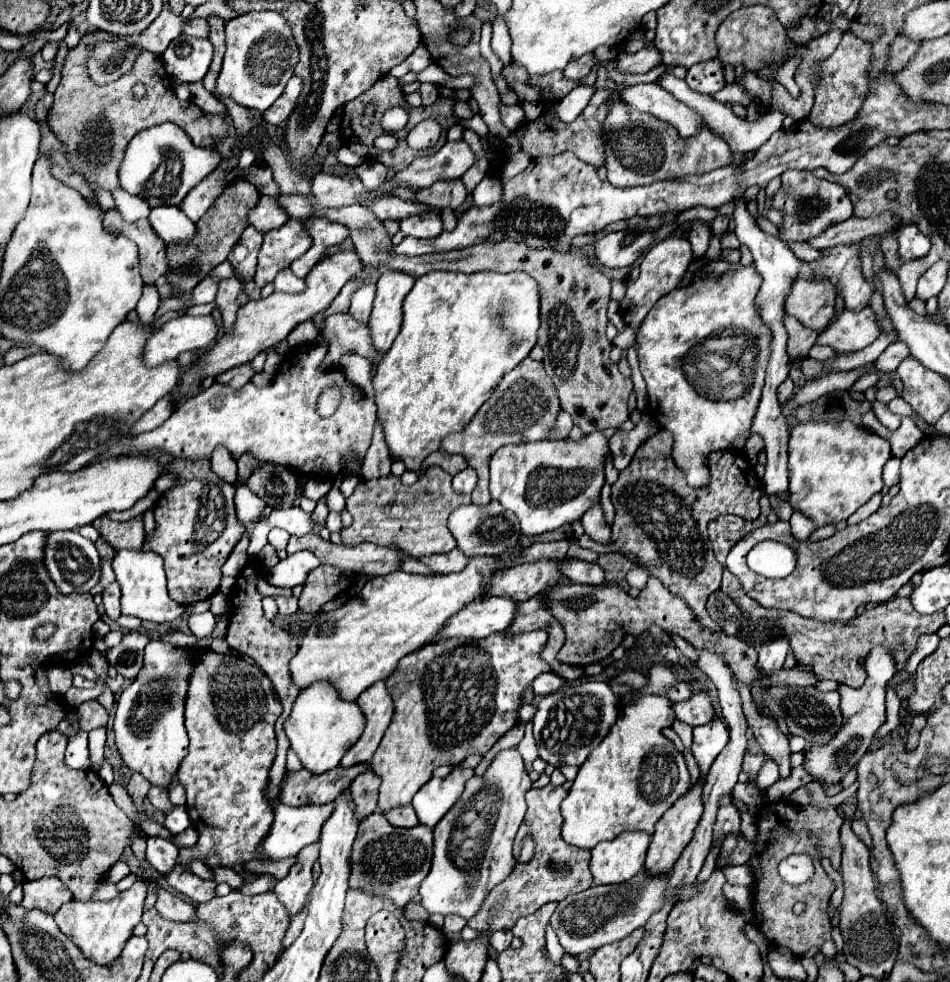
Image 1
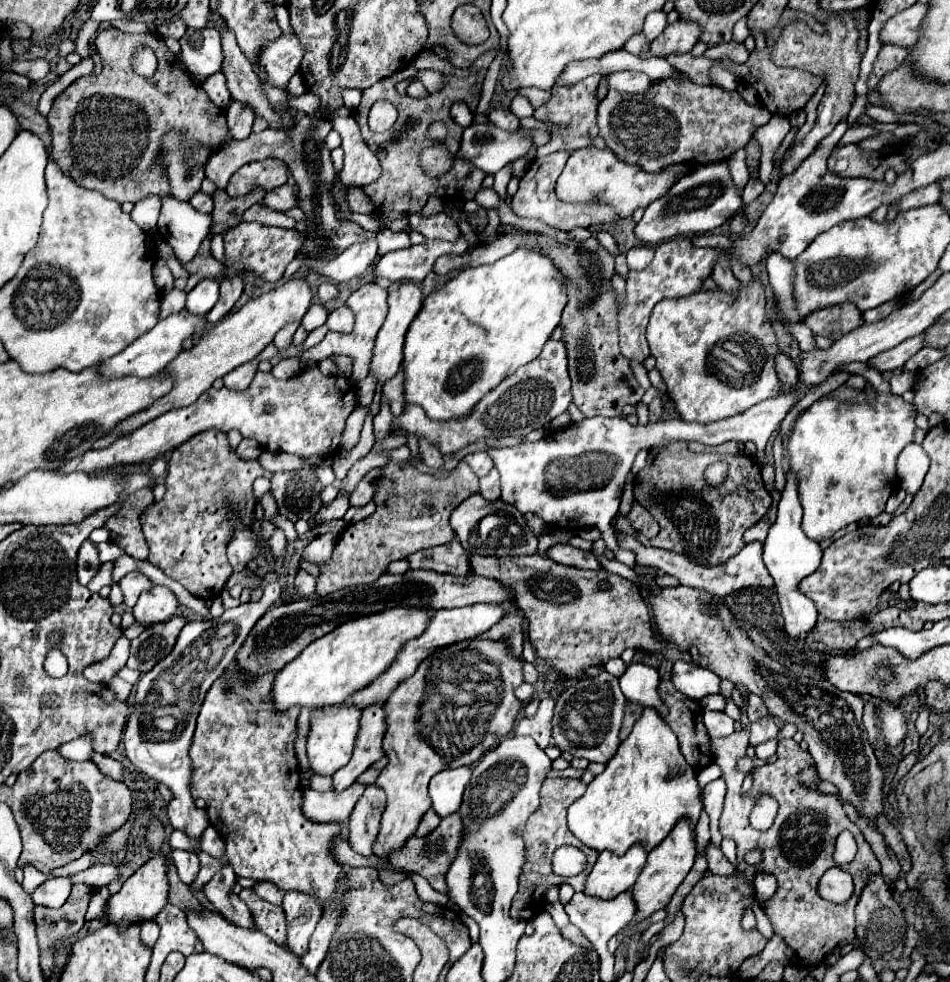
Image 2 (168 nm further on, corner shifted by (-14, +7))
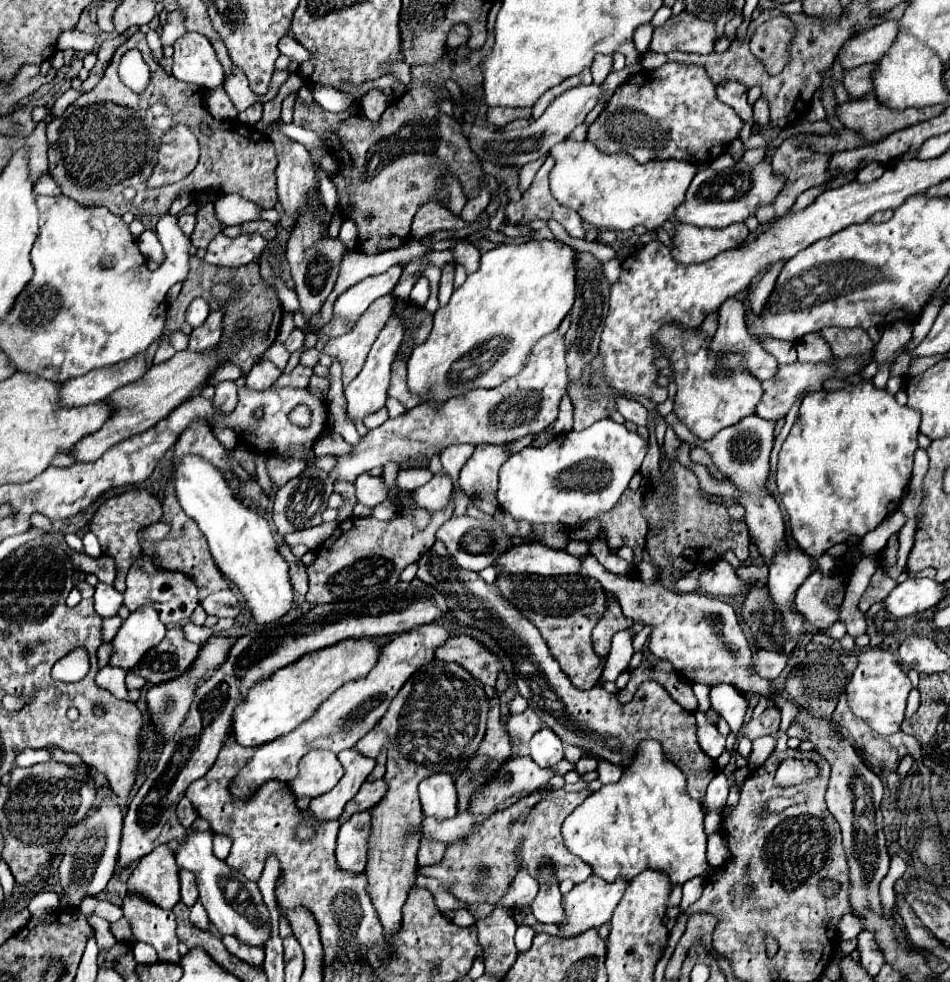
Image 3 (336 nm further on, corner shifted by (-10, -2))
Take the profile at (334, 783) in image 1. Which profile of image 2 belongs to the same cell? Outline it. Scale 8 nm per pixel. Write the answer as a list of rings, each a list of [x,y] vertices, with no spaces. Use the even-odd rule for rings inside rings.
[[[383,756],[381,760],[377,760],[375,764],[371,764],[359,778],[357,778],[357,782],[363,782],[363,784],[373,784],[375,780],[377,780],[377,776],[381,774],[381,770],[387,766],[387,758]]]

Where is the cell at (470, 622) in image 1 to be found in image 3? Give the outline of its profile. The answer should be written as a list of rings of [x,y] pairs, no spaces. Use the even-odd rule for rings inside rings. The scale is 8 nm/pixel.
[[[427,623],[413,631],[401,633],[395,637],[389,645],[383,647],[381,659],[371,669],[371,673],[359,681],[343,685],[343,689],[337,689],[321,707],[311,721],[303,723],[299,729],[293,729],[291,733],[279,737],[279,741],[271,741],[267,745],[261,745],[257,753],[253,755],[251,763],[243,767],[243,771],[233,781],[233,795],[235,797],[249,797],[263,781],[267,779],[279,779],[279,781],[291,781],[297,773],[297,763],[309,749],[327,749],[333,753],[339,753],[343,749],[355,747],[357,741],[369,733],[379,719],[389,709],[393,697],[399,693],[407,677],[411,677],[419,667],[433,661],[435,651],[445,645],[449,639],[457,637],[445,623]]]

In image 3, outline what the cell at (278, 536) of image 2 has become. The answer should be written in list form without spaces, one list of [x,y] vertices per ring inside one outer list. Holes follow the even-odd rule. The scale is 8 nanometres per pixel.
[[[321,523],[317,527],[305,529],[303,531],[295,531],[291,535],[285,535],[285,543],[287,545],[305,545],[310,551],[316,551],[325,542],[327,537],[331,537],[331,533],[335,531],[337,523]]]

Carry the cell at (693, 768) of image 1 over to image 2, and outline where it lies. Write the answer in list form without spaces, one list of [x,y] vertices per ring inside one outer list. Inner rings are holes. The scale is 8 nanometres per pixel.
[[[705,810],[701,811],[696,825],[697,855],[702,852],[710,841],[709,817]]]

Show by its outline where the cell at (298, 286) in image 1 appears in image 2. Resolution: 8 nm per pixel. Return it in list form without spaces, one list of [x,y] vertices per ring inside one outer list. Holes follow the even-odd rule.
[[[329,282],[319,284],[317,292],[319,292],[317,296],[321,298],[321,302],[323,302],[323,304],[327,304],[327,302],[331,302],[331,300],[339,298],[339,290],[337,290],[337,286],[335,286],[335,284],[329,284]]]

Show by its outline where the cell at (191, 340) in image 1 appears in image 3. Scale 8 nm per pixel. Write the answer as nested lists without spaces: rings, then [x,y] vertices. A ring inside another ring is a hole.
[[[139,353],[127,361],[107,365],[103,369],[93,369],[91,373],[61,385],[61,403],[65,407],[77,407],[105,401],[115,389],[141,379],[149,367],[151,365],[147,363],[147,353]]]

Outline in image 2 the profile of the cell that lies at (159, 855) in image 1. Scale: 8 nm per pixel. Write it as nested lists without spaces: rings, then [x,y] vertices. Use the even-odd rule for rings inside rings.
[[[173,850],[171,854],[173,864],[177,866],[177,874],[179,880],[187,886],[191,886],[199,874],[199,858],[195,856],[195,852],[187,852],[187,850]]]

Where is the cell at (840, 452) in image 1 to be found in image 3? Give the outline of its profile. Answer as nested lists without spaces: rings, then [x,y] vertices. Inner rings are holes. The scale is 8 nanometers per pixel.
[[[871,381],[839,391],[821,389],[803,399],[797,421],[779,451],[777,489],[789,515],[791,535],[807,555],[821,557],[835,543],[843,543],[853,535],[863,537],[881,525],[893,505],[899,505],[913,469],[919,419],[917,409],[901,407],[893,395],[885,389],[875,389]]]

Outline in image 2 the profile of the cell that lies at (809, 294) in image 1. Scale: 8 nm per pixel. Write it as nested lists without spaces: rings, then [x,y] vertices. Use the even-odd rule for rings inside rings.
[[[845,302],[841,306],[831,306],[817,310],[815,314],[805,318],[805,324],[817,336],[827,336],[831,340],[839,340],[847,332],[859,328],[863,324],[863,314],[855,308],[855,304]]]

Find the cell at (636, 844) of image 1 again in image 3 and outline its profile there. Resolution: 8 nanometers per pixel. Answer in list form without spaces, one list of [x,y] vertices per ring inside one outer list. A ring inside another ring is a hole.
[[[591,875],[583,883],[575,885],[563,897],[563,907],[565,907],[565,913],[567,913],[567,923],[561,925],[561,931],[563,931],[561,937],[575,937],[579,933],[585,933],[591,927],[601,927],[603,923],[607,923],[611,919],[617,903],[621,901],[627,885],[629,885],[629,881],[623,879],[623,877],[617,877],[613,883],[609,883],[609,881],[605,881],[605,879],[597,877],[597,875]]]

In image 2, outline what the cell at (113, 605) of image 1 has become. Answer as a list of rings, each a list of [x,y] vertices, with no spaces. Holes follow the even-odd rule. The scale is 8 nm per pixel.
[[[129,572],[129,574],[119,582],[119,586],[121,586],[121,590],[123,590],[125,604],[127,604],[129,608],[135,606],[135,602],[137,602],[137,598],[139,598],[141,592],[153,588],[151,580],[149,580],[145,574],[141,574],[141,572]]]

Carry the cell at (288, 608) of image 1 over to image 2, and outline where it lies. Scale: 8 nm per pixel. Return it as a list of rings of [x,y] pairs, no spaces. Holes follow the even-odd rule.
[[[299,570],[295,576],[295,590],[301,596],[311,596],[315,592],[315,578],[311,574],[307,574],[305,570]]]

